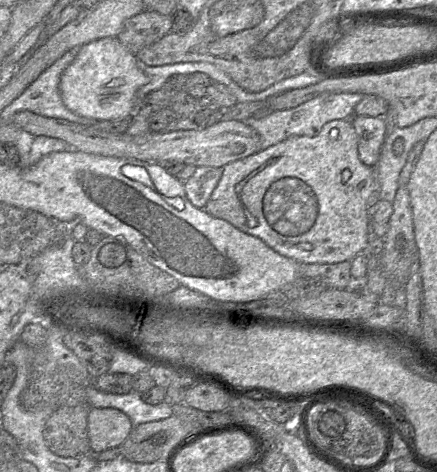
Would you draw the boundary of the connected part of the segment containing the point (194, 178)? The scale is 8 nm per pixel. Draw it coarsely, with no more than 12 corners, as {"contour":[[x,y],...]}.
{"contour":[[197,167],[184,182],[188,200],[203,209],[222,168]]}

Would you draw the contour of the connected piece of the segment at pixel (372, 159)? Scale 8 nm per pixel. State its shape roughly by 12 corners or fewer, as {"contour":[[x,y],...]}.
{"contour":[[355,115],[358,155],[375,166],[386,138],[384,117]]}

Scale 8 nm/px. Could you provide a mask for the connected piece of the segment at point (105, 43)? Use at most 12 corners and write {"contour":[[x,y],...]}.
{"contour":[[117,37],[82,45],[59,92],[97,121],[135,112],[149,82]]}

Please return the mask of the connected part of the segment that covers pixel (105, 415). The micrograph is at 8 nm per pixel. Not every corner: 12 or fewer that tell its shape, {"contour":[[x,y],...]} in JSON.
{"contour":[[90,408],[92,454],[119,447],[133,429],[115,408]]}

